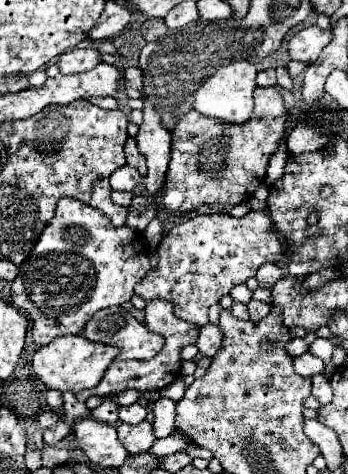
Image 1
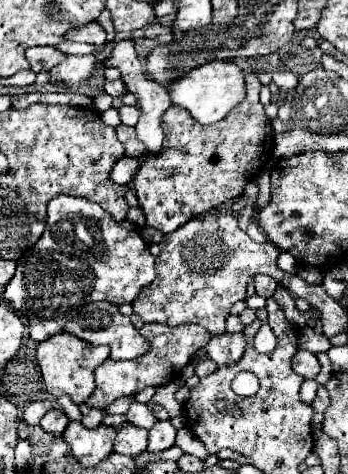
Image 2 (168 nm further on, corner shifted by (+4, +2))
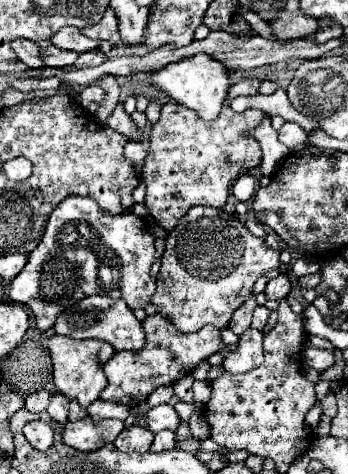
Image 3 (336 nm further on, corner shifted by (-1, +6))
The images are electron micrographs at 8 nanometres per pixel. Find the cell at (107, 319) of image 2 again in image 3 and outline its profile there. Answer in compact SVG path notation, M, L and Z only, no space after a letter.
M88 296L64 312L54 322L54 334L76 338L76 340L86 340L86 338L98 338L114 346L114 350L142 350L146 344L142 324L136 320L134 312L124 304L124 300L116 300L110 296Z

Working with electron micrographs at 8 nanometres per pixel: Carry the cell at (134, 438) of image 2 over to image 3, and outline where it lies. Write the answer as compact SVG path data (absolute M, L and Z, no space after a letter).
M134 424L132 428L124 428L124 432L120 432L120 436L114 440L114 446L120 452L148 452L152 440L154 434L148 428Z

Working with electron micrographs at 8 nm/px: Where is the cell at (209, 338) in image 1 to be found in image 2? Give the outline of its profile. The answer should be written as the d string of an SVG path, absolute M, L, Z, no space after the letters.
M225 332L223 336L211 336L211 340L205 346L207 358L213 362L221 364L235 364L245 350L245 336L239 334L229 334Z

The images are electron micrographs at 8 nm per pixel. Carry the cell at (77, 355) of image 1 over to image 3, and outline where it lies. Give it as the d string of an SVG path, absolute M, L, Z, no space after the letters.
M52 336L48 348L54 362L54 386L60 394L70 400L78 400L82 408L88 408L94 400L100 398L100 392L106 388L108 380L102 366L112 358L114 348L108 342L100 340L74 340L68 336Z

